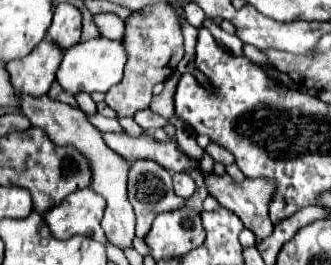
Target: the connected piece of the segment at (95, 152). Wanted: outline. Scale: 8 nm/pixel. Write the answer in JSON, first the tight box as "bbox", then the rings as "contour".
{"bbox":[20,96,136,248],"contour":[[[22,96],[20,108],[24,116],[28,116],[30,124],[36,128],[42,128],[52,142],[56,142],[58,146],[74,146],[90,162],[90,174],[92,174],[90,188],[106,200],[106,210],[102,218],[102,228],[106,232],[106,238],[118,248],[130,246],[134,238],[134,220],[136,220],[132,206],[126,198],[126,174],[130,170],[130,162],[120,154],[114,154],[114,150],[110,150],[106,142],[102,142],[102,132],[94,124],[90,124],[86,114],[76,106],[50,100],[48,96],[42,96],[42,98]]]}

